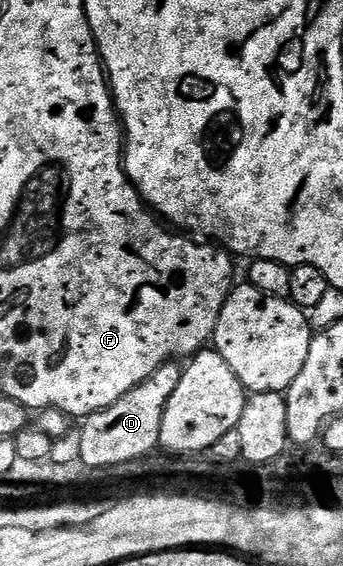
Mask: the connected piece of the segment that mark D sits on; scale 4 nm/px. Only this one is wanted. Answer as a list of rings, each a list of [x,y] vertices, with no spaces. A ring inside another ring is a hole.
[[[177,361],[165,362],[148,380],[144,380],[132,392],[120,396],[116,404],[104,408],[95,414],[89,414],[80,427],[80,461],[91,471],[119,466],[137,458],[146,458],[160,446],[160,428],[164,408],[180,384],[183,367]]]

